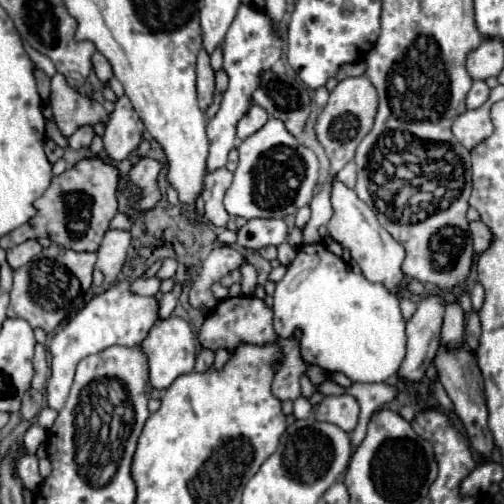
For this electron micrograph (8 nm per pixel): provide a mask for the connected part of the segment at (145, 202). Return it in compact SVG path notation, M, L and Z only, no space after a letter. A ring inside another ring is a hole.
M141 158L129 172L129 182L143 192L143 200L139 202L139 212L151 208L161 198L157 188L159 172L161 172L161 164L149 158Z

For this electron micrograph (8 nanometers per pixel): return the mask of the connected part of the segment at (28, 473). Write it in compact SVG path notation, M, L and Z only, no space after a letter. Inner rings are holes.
M21 456L17 460L17 474L23 482L23 486L31 492L37 492L37 488L41 486L41 474L37 470L37 456Z

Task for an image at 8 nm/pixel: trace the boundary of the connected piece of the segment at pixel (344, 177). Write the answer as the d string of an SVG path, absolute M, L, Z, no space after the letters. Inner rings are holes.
M351 160L341 172L337 172L337 178L339 178L341 182L345 182L349 188L355 186L355 164L353 164L353 160Z

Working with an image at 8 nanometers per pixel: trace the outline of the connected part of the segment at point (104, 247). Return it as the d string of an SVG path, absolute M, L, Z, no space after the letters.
M109 230L97 250L97 268L105 274L105 282L113 282L121 272L121 266L131 244L131 234L127 230Z

